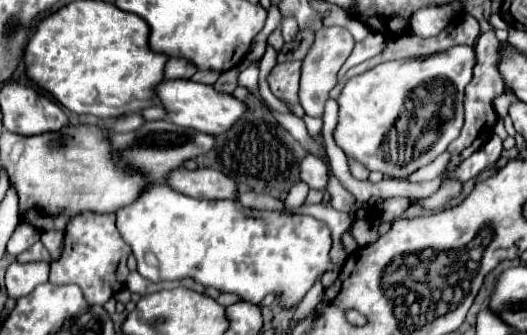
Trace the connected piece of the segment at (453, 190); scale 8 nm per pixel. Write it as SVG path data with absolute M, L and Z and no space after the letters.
M444 181L444 185L434 195L430 195L428 199L414 199L414 203L422 205L424 209L436 211L438 207L446 205L452 197L458 197L460 191L462 191L462 183L460 181Z

